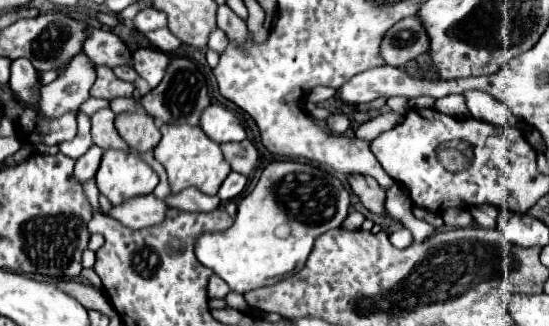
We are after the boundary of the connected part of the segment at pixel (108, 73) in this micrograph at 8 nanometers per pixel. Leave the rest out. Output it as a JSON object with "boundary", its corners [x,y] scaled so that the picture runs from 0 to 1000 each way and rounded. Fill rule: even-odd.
{"boundary":[[[177,206],[177,248],[166,267],[166,298],[184,298],[202,310],[209,298],[239,298],[242,273],[246,273],[242,255],[213,242],[199,206]]]}

